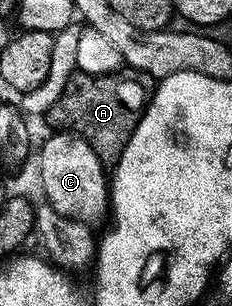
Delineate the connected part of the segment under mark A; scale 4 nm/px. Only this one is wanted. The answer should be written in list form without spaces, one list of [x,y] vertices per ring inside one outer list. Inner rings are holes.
[[[76,72],[48,115],[55,131],[69,132],[83,138],[104,164],[117,163],[121,158],[124,148],[128,148],[136,128],[146,115],[146,107],[152,97],[144,83],[122,77]]]

